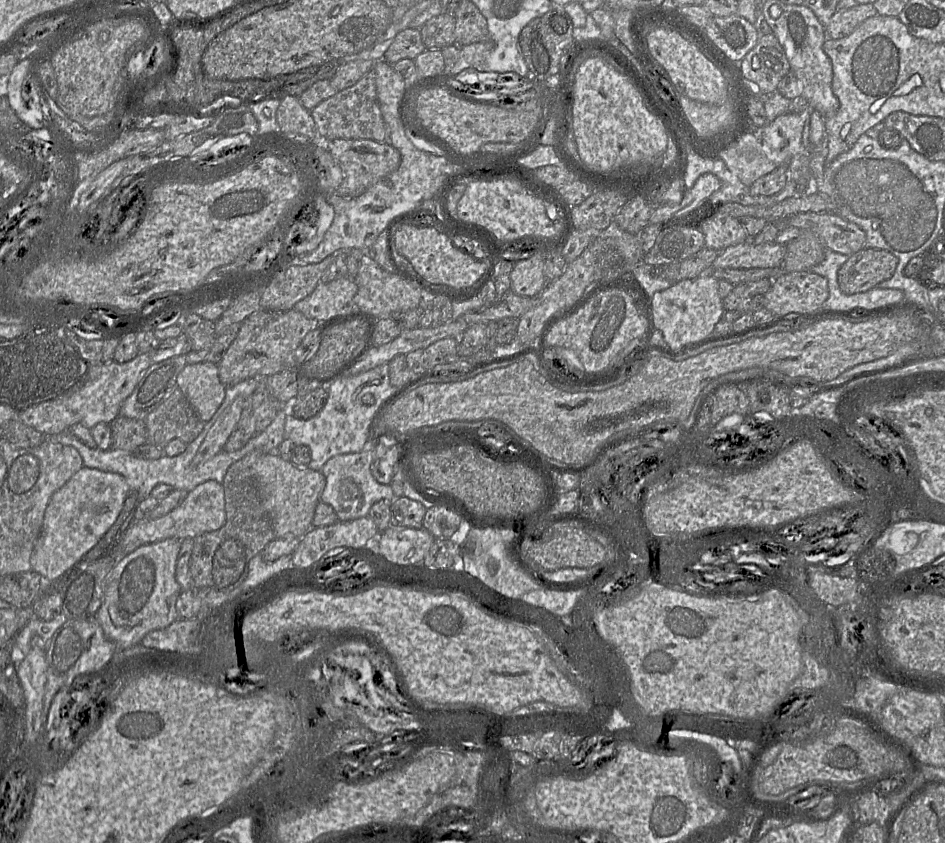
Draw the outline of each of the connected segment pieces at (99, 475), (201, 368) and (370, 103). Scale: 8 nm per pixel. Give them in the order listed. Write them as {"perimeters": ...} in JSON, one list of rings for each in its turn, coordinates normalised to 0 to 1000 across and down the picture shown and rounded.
{"perimeters":[[[[88,553],[54,590],[32,661],[35,677],[57,690],[83,669],[124,617],[138,578],[124,561]]],[[[226,431],[198,432],[186,457],[216,501],[223,498],[238,472],[239,458],[233,452],[231,433]]],[[[396,85],[384,89],[371,103],[357,108],[329,130],[338,159],[344,165],[394,165],[406,168],[408,148],[400,121]]]]}

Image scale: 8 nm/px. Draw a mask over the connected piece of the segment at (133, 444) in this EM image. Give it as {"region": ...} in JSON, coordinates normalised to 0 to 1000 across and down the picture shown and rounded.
{"region":[[[126,492],[116,502],[119,531],[142,536],[156,526],[156,508],[152,498]]]}

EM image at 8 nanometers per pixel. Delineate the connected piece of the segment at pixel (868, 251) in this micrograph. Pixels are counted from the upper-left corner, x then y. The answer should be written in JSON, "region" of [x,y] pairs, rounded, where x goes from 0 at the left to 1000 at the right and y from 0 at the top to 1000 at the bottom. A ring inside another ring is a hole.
{"region":[[[912,294],[897,304],[886,325],[888,340],[896,350],[928,340],[945,327],[950,313],[950,306],[934,295]]]}

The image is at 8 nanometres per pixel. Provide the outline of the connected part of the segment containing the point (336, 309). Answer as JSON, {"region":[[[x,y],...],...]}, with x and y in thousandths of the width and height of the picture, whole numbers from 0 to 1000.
{"region":[[[369,327],[347,336],[338,335],[330,348],[314,358],[310,367],[338,382],[366,374],[379,369],[375,359],[378,344],[375,330]]]}

